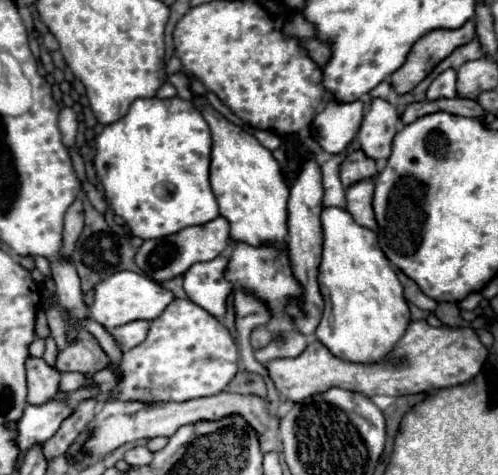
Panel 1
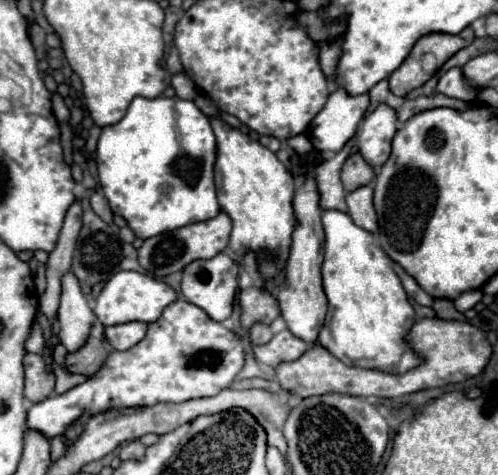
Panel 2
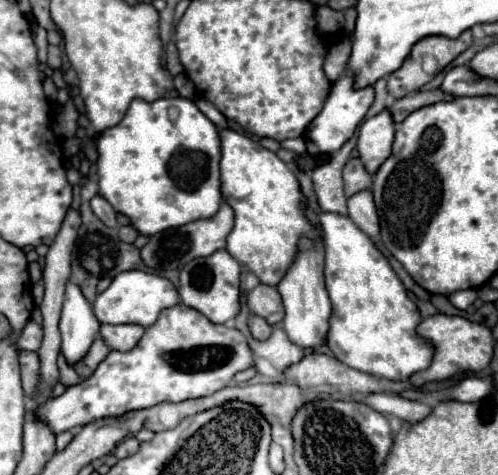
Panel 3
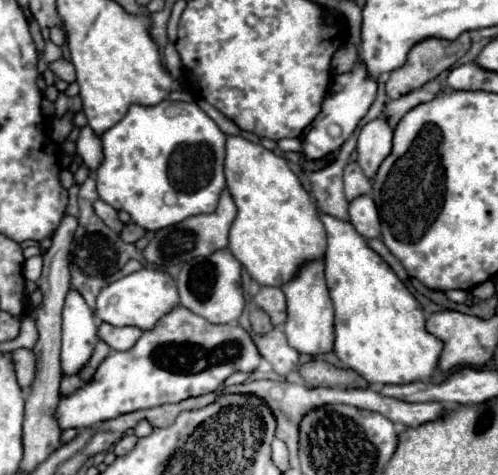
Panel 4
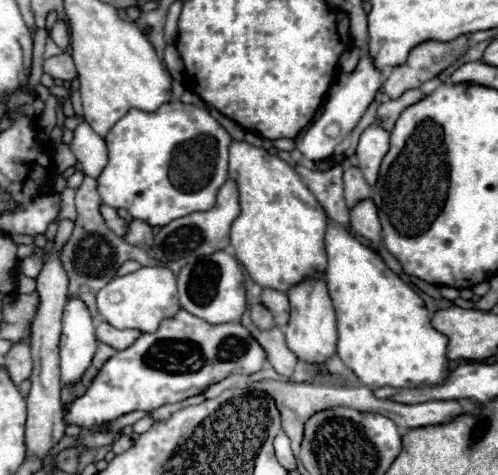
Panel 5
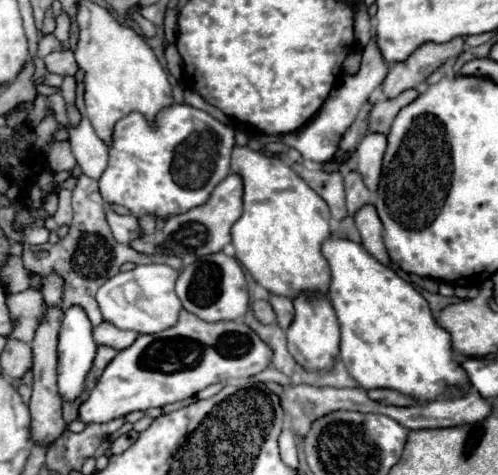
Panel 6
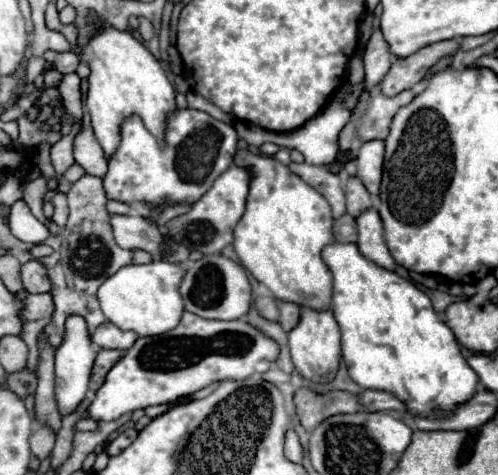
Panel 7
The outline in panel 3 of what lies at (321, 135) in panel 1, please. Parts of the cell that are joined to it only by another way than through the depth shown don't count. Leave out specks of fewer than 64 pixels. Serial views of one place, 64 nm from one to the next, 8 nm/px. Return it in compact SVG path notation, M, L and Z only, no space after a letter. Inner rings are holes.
M346 72L344 76L340 76L334 84L332 90L324 102L322 112L312 120L312 124L308 126L306 132L306 148L308 154L318 156L318 154L330 154L342 148L342 144L352 138L356 126L362 122L362 118L366 116L370 104L374 102L374 88L354 88L354 76L350 72Z

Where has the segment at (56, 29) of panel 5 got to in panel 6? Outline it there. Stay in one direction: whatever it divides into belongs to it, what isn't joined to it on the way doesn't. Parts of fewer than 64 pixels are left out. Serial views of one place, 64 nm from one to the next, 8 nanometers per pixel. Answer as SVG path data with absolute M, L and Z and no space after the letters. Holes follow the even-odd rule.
M62 12L56 20L54 36L64 44L64 48L68 48L68 32L70 32L70 16L66 12Z

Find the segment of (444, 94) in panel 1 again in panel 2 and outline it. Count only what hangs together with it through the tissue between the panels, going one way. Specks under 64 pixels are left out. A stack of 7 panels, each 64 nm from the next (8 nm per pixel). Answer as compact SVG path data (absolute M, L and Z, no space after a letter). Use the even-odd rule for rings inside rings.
M450 68L438 82L434 92L442 92L446 96L458 98L458 100L466 100L466 102L474 102L480 94L478 88L472 88L472 84L468 84L468 80L464 80L462 68Z

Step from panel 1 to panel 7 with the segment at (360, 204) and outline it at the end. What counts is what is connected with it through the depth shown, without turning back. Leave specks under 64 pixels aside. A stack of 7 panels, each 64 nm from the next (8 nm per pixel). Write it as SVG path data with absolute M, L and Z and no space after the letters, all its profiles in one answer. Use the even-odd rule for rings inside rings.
M374 208L366 210L358 220L358 250L364 258L372 260L374 264L394 270L396 262L390 256L390 250L384 242L384 228L382 228L382 220L378 216L378 212Z

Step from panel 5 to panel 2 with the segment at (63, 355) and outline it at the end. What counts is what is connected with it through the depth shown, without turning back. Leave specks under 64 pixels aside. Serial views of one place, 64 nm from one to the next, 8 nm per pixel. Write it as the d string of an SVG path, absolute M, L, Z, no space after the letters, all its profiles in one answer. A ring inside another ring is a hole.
M72 272L62 278L62 302L58 310L60 322L60 340L66 352L76 352L84 340L88 340L90 330L96 322L96 316L80 290L80 284Z

